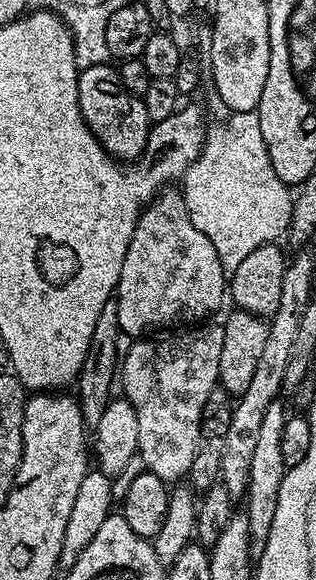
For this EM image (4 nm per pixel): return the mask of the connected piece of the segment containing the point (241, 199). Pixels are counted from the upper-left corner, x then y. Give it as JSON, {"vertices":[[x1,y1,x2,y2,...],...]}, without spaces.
{"vertices":[[257,112,230,113,223,121,215,125,213,122,207,128,206,144,198,158,186,168,180,181,180,192,186,200,186,210,192,223,196,223,196,231,204,231,204,235,208,235,208,243,216,247,216,255,220,255,220,263,228,275,234,273,245,257,256,251,256,247,275,244,278,236,281,233,283,236,290,228,294,206,292,189,282,182,276,171,272,171,272,159,260,131]]}

